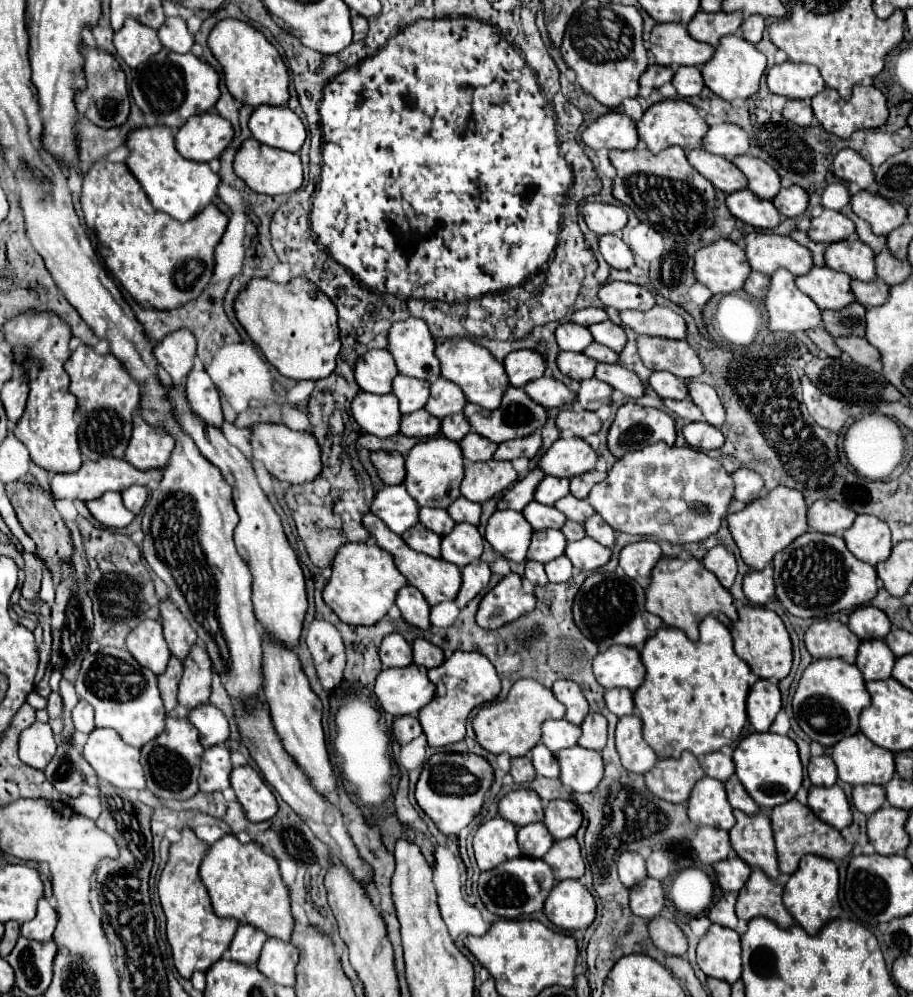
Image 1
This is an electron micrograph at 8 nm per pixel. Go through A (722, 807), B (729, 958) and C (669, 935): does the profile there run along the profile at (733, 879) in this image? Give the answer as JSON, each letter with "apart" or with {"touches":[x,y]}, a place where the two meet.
{"A":"apart","B":"apart","C":"apart"}

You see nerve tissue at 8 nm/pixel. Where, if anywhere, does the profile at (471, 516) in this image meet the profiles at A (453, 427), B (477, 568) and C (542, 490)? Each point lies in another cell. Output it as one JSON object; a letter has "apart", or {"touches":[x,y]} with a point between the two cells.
{"A":"apart","B":"apart","C":"apart"}

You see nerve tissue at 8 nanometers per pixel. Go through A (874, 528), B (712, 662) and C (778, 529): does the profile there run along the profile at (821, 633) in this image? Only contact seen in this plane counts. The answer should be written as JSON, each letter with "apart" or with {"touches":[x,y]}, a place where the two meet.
{"A":"apart","B":"apart","C":"apart"}

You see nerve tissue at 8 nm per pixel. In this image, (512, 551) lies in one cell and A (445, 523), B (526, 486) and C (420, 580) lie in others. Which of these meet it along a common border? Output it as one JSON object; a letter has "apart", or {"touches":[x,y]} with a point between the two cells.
{"A":"apart","B":{"touches":[511,509]},"C":"apart"}

